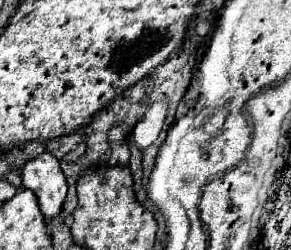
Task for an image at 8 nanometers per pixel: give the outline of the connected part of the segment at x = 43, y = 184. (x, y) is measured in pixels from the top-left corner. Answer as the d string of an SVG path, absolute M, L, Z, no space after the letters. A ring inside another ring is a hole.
M45 152L29 160L21 170L23 186L33 190L39 198L39 206L45 218L53 218L61 212L61 206L67 196L67 182L59 160Z

